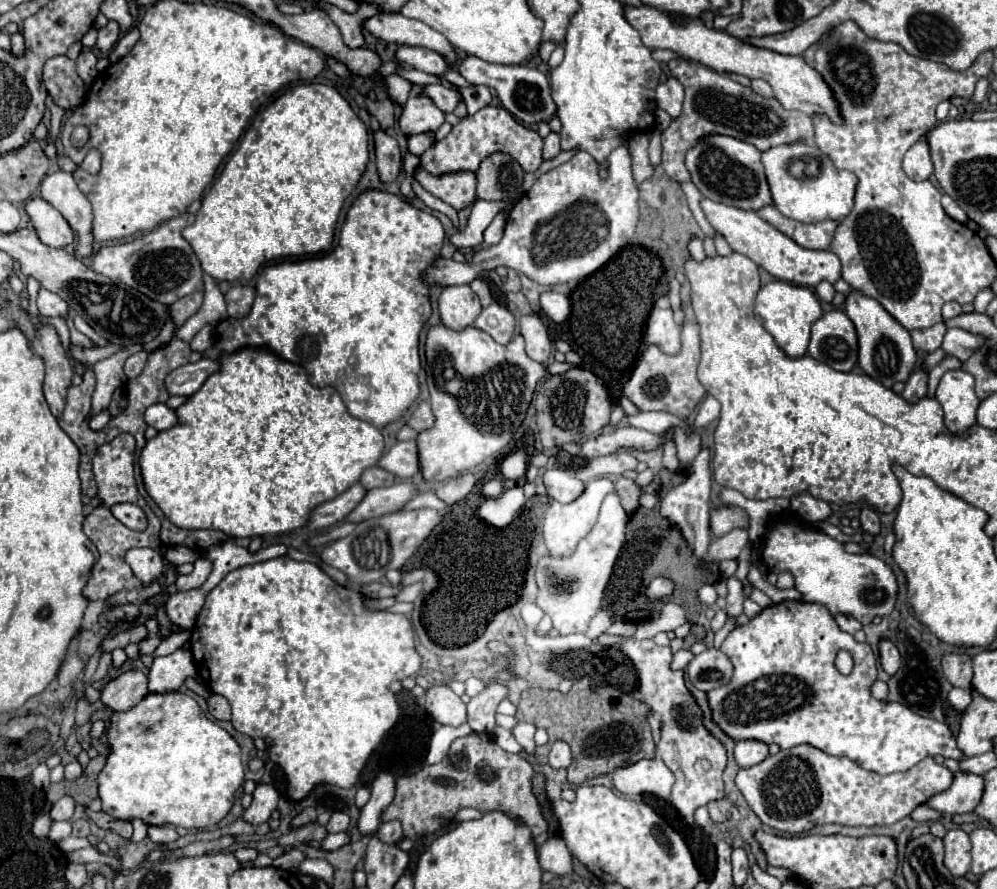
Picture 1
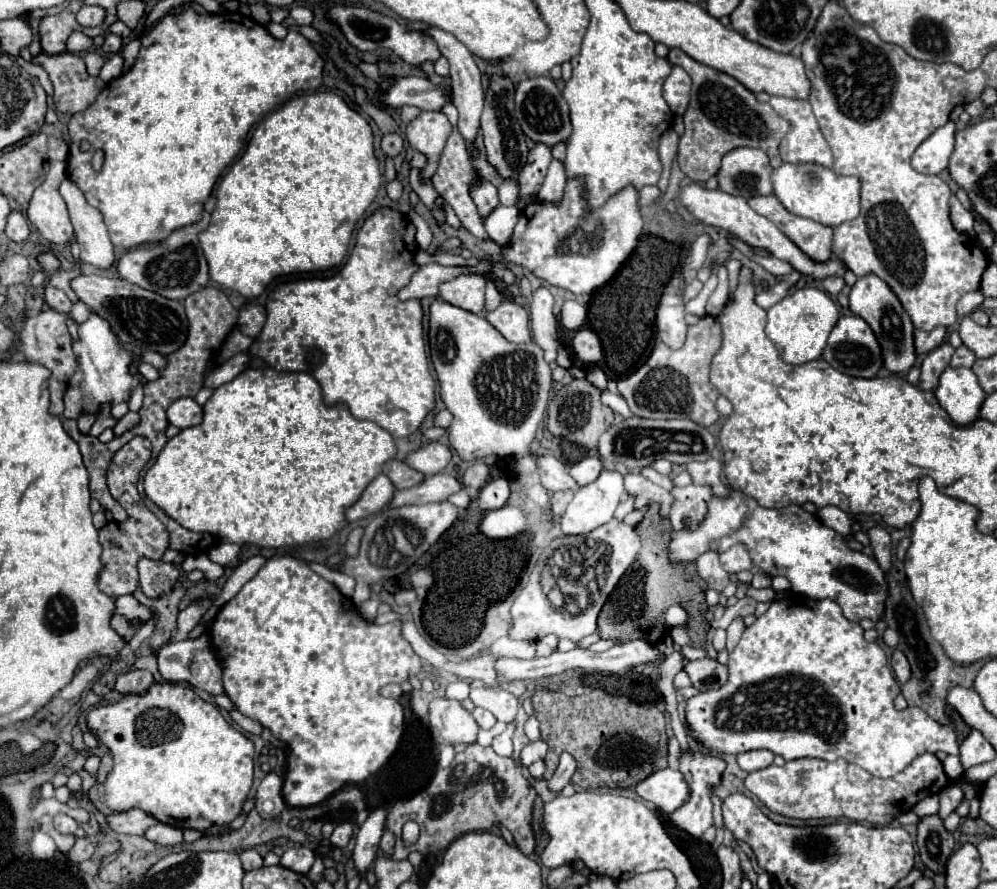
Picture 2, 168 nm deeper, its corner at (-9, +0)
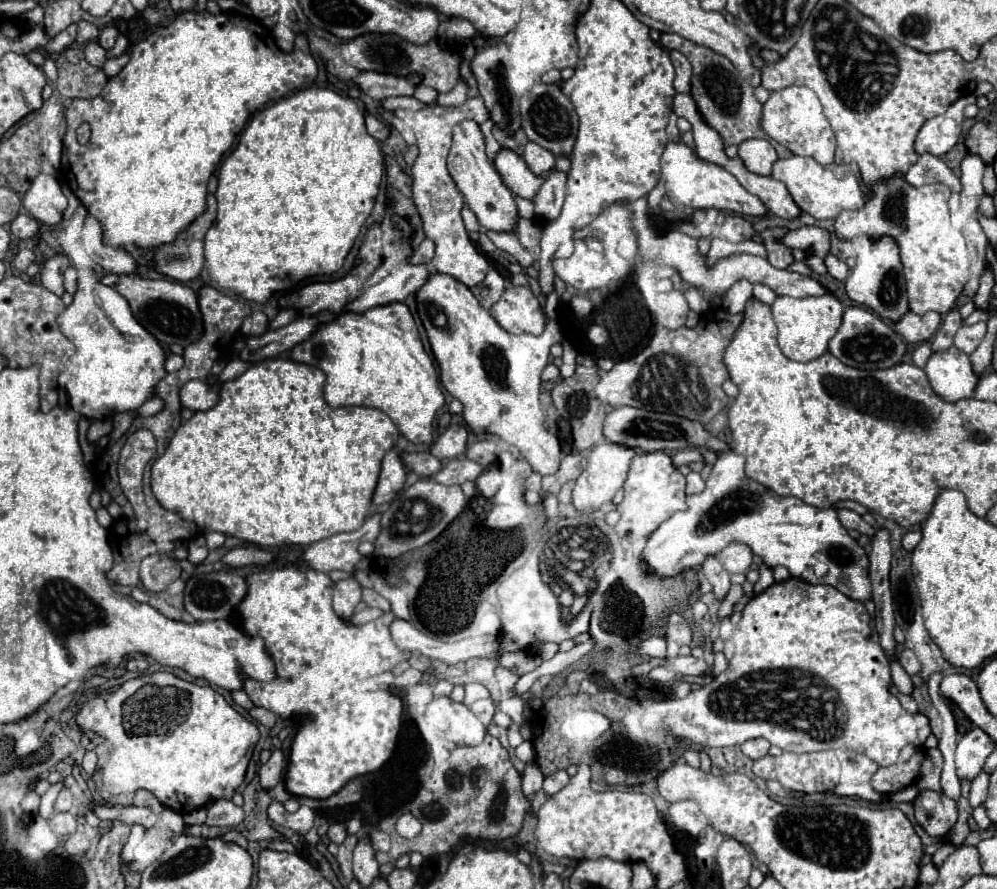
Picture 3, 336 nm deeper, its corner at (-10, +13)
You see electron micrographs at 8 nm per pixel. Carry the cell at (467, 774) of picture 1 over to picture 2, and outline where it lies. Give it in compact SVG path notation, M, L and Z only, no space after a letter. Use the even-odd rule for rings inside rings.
M467 746L453 758L449 768L435 774L423 792L411 800L391 806L385 820L385 830L395 834L393 860L407 860L413 850L423 856L431 852L443 852L459 836L467 832L485 832L495 824L503 824L513 834L519 850L525 856L531 856L535 848L535 836L531 830L531 812L535 798L537 794L531 782L523 778L521 766L515 764L513 758L495 754L491 746ZM407 820L415 820L423 832L423 840L413 846L401 844L401 826Z

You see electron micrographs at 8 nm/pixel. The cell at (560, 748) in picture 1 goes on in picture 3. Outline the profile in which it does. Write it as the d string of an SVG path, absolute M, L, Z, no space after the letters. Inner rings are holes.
M558 769L556 773L552 773L552 775L548 775L546 779L544 779L544 791L548 793L548 795L554 795L554 793L558 793L566 783L568 783L568 773L564 771L564 769Z

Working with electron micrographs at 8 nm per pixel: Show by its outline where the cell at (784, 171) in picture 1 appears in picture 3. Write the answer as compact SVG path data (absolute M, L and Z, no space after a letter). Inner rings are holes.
M792 155L788 159L778 159L772 167L772 177L782 181L796 205L816 219L836 219L844 209L860 209L864 205L864 193L858 185L854 171L848 165L820 165L812 157Z

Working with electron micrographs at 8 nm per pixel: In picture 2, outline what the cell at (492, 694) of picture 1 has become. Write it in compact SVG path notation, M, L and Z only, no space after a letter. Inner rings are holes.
M475 708L475 710L471 712L471 714L473 714L473 718L475 718L475 722L477 722L477 724L479 724L479 726L481 726L483 730L487 730L487 728L491 728L491 726L493 726L493 724L497 722L497 720L495 720L495 716L493 716L491 712L485 712L483 708Z

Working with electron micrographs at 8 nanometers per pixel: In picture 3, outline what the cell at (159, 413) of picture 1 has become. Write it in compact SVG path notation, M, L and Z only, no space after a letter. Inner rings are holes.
M188 381L180 389L182 407L192 411L206 411L218 403L218 385L206 385L204 381Z

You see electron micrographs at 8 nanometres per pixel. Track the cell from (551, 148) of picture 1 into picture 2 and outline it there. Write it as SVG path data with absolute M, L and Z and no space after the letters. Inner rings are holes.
M553 160L549 166L549 172L547 172L547 178L543 182L543 188L537 194L537 200L559 204L563 198L563 192L565 192L565 182L567 182L567 176L565 176L563 162Z

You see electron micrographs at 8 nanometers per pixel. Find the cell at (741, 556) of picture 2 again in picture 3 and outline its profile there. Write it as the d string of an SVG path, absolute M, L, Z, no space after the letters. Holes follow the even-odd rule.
M734 541L726 549L722 549L722 553L718 553L718 559L722 561L728 573L746 573L752 563L752 553L748 545Z

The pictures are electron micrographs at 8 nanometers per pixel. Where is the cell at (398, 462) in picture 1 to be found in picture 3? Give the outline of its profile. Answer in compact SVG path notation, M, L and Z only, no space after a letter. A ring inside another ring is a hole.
M463 424L450 425L432 445L430 453L438 459L452 459L464 452L469 431Z

